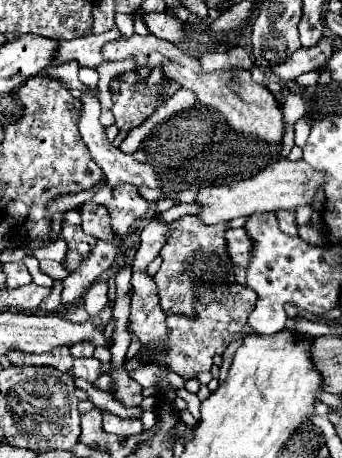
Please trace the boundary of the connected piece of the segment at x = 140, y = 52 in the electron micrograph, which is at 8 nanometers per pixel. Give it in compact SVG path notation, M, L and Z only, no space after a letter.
M132 35L130 39L122 37L122 39L118 39L118 43L108 43L102 51L104 51L106 61L120 61L120 59L126 59L128 55L134 55L136 67L162 65L164 77L176 81L182 89L192 91L202 105L208 105L208 107L214 107L216 111L220 111L234 131L238 131L246 137L262 139L262 141L274 145L276 149L282 149L282 137L286 133L282 109L280 109L278 101L274 99L274 95L266 87L252 81L250 71L204 73L200 67L200 61L196 57L188 55L186 51L178 49L176 45L166 43L164 39L158 39L154 35L146 35L146 37Z

